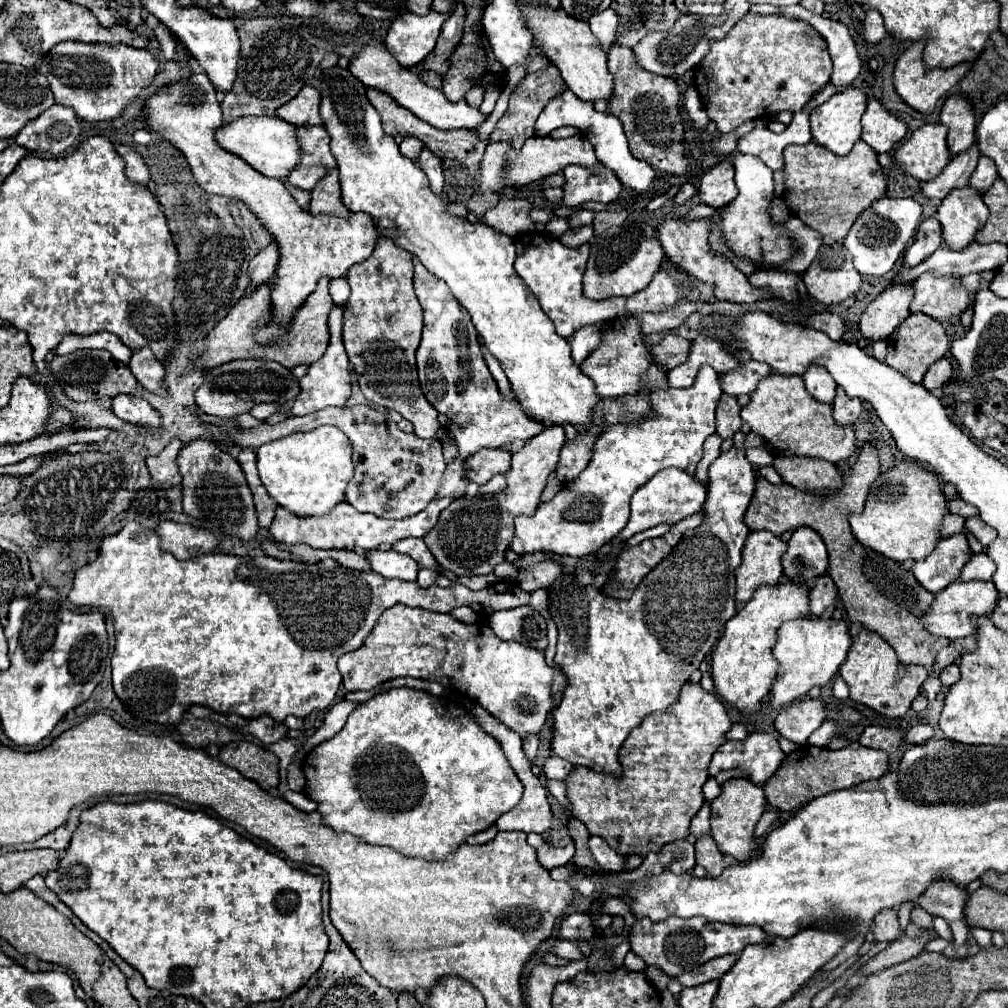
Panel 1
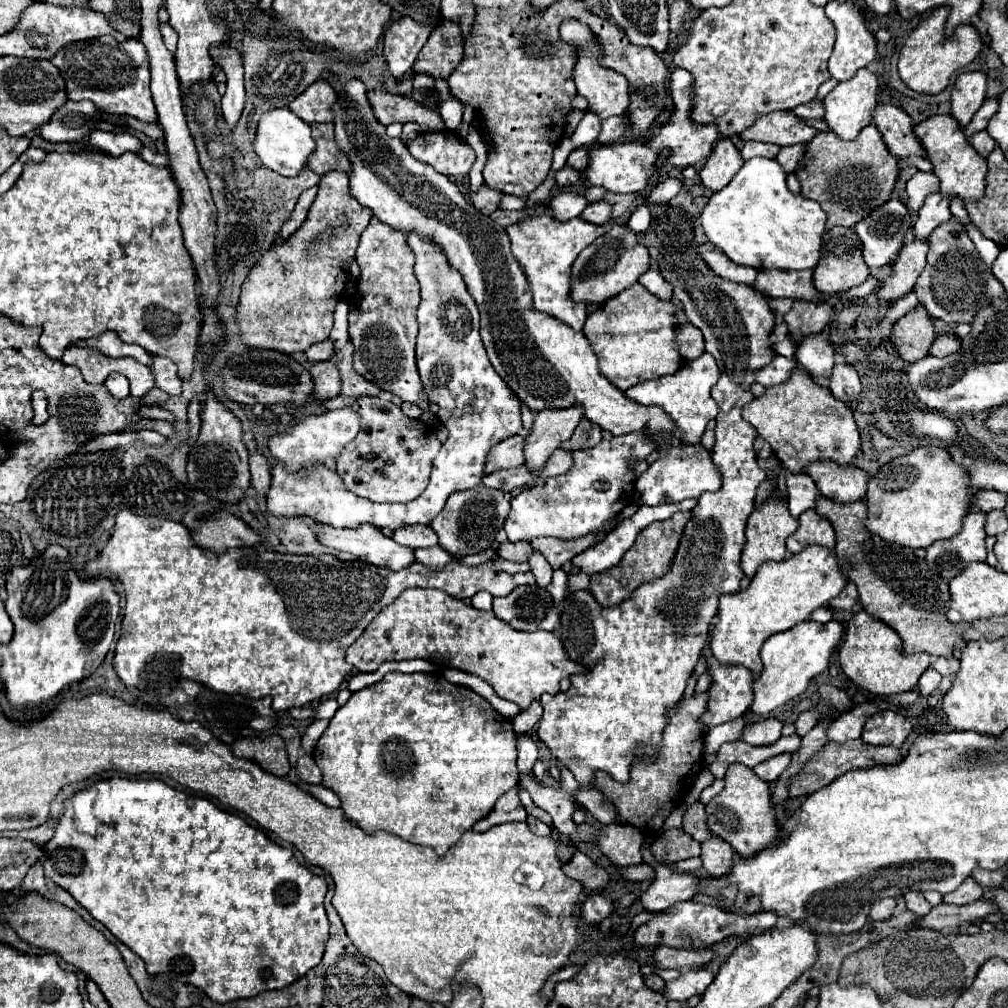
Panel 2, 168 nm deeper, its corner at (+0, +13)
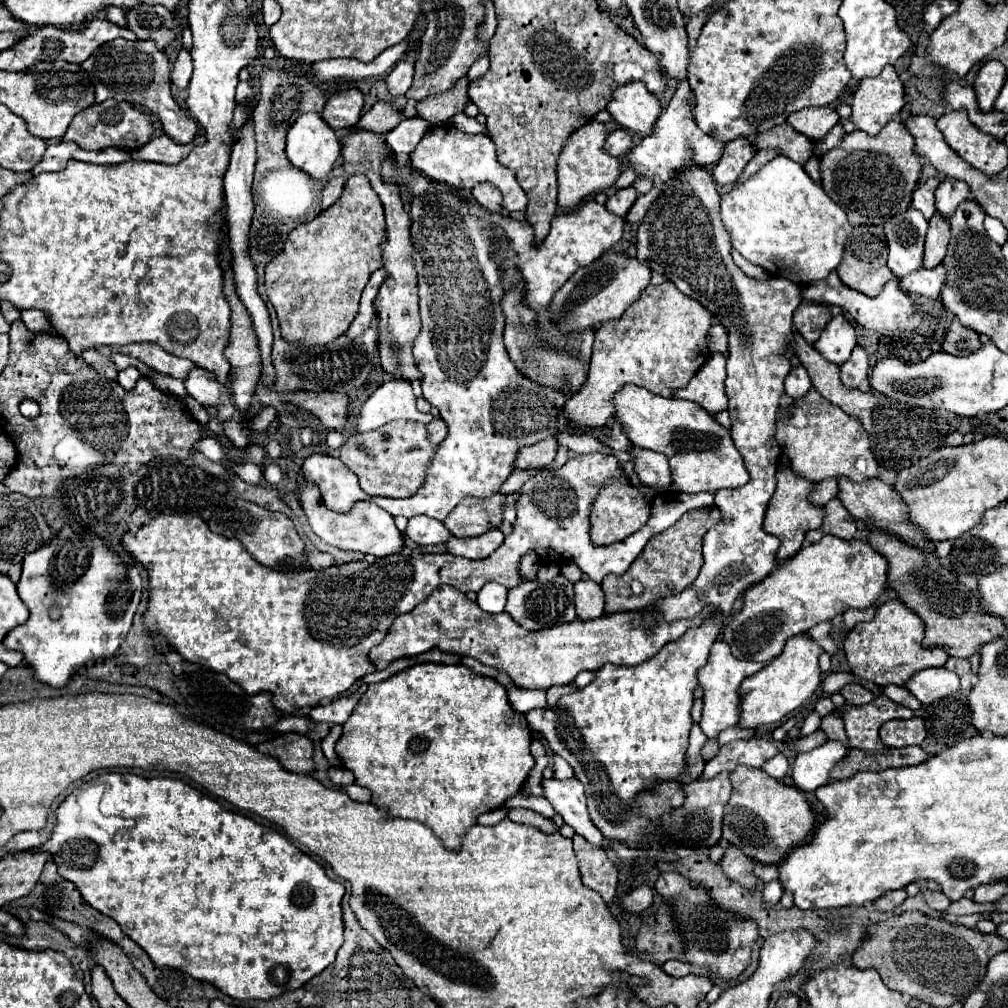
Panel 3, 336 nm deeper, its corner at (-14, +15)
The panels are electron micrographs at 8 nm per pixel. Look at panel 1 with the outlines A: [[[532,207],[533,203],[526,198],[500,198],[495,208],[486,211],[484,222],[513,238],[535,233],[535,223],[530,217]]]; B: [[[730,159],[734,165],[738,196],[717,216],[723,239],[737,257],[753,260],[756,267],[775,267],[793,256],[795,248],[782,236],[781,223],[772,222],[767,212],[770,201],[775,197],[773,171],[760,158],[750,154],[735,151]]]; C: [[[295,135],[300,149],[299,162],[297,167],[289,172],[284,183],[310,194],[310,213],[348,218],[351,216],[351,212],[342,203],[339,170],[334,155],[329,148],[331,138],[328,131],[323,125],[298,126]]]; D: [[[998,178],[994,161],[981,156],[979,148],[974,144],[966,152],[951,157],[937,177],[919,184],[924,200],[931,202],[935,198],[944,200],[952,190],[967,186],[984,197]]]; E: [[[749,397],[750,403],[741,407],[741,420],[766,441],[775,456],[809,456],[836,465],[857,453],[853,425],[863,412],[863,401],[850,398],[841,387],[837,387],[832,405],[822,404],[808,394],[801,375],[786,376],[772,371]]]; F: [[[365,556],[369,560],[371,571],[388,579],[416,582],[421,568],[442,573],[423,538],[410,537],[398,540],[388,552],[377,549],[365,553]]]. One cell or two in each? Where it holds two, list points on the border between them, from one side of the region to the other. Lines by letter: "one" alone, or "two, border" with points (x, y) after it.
A: one
B: one
C: two, border (336, 167), (333, 167), (322, 177), (311, 188), (309, 193)
D: two, border (981, 156), (969, 176), (968, 185)
E: two, border (831, 405), (833, 419), (842, 426), (849, 425), (852, 427)
F: two, border (391, 549), (407, 554), (419, 568)

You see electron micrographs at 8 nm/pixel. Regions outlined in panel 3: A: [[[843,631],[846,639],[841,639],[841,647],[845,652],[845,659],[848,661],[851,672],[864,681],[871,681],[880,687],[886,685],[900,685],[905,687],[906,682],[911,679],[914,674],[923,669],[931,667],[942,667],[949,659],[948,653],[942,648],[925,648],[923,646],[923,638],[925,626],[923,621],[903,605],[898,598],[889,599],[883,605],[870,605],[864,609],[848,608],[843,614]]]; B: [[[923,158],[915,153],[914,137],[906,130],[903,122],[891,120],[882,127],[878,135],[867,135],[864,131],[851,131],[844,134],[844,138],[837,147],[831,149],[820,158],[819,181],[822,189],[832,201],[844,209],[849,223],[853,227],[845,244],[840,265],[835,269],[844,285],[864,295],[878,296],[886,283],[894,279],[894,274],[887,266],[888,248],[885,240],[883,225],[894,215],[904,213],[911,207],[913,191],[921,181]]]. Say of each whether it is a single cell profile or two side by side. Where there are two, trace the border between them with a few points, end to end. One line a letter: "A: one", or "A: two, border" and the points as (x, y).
A: two, border (877, 606), (870, 620), (858, 622), (844, 633)
B: two, border (882, 226), (879, 224), (860, 224), (853, 228)

